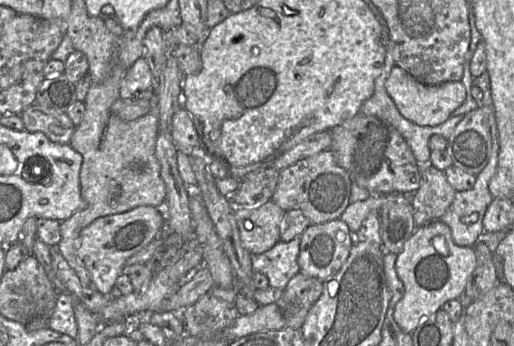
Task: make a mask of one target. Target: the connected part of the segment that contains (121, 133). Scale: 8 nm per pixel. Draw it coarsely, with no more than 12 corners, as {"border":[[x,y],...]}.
{"border":[[127,69],[92,83],[70,139],[83,157],[82,210],[56,245],[85,287],[80,232],[138,206],[164,208],[158,108],[112,105]]}

